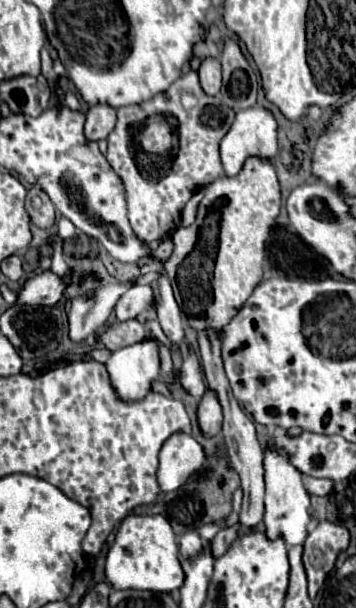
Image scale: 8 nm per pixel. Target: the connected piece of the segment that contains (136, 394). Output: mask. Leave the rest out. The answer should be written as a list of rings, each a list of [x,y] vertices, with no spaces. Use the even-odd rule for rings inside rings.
[[[153,334],[145,336],[141,342],[135,342],[127,348],[113,352],[111,358],[107,360],[107,370],[109,370],[111,382],[123,400],[143,398],[151,390],[151,382],[159,376],[159,368],[161,368],[161,364],[159,364],[159,342]]]

